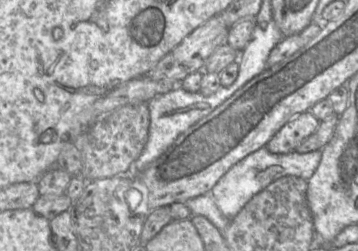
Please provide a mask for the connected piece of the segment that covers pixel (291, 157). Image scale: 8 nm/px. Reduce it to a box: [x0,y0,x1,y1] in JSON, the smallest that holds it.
[210,147,321,220]

